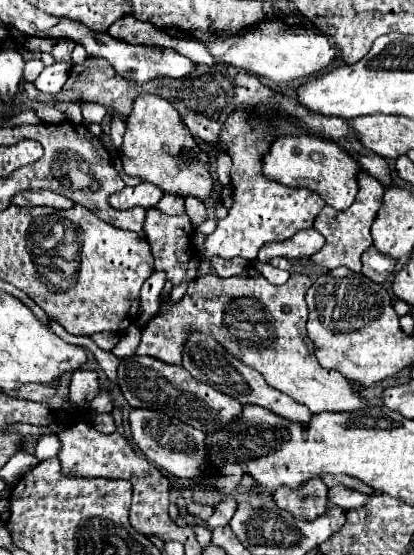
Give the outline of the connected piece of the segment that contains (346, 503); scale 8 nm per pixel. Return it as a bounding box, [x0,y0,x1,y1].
[328,485,370,510]

